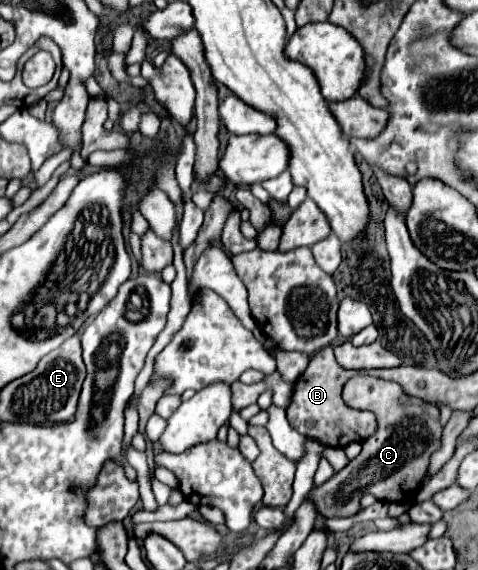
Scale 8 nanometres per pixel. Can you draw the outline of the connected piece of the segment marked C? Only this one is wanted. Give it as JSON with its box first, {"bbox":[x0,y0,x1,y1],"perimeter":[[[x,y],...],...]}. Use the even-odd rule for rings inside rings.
{"bbox":[310,376,440,518],"perimeter":[[[374,376],[350,378],[344,386],[342,398],[348,406],[372,410],[378,418],[378,430],[374,436],[362,442],[362,452],[358,458],[350,460],[346,468],[310,492],[310,500],[314,500],[318,514],[322,518],[354,516],[360,512],[362,494],[372,492],[390,492],[390,502],[410,502],[426,476],[430,454],[440,446],[440,410],[420,398],[404,394],[396,382]]]}

